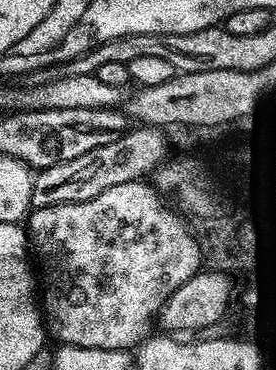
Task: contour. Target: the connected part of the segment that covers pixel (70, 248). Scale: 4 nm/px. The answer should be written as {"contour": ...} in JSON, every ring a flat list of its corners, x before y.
{"contour":[[143,180,121,182,121,186,109,186,105,190,101,190,101,194,81,202,69,202,68,204,54,204,44,208,35,208,26,217,25,231,30,255,37,265,37,280,41,285,41,315,46,331,50,335,52,332,59,339,57,341,60,345,97,347,105,350,131,350,140,342,146,340,152,331,151,320,153,324,159,313,163,311,163,303,170,298,171,293,176,292,189,278,193,278,196,272,200,271,203,264,200,245,191,237,191,232,187,229,186,223,188,221,174,207,168,206,163,196,157,193,150,183]]}

